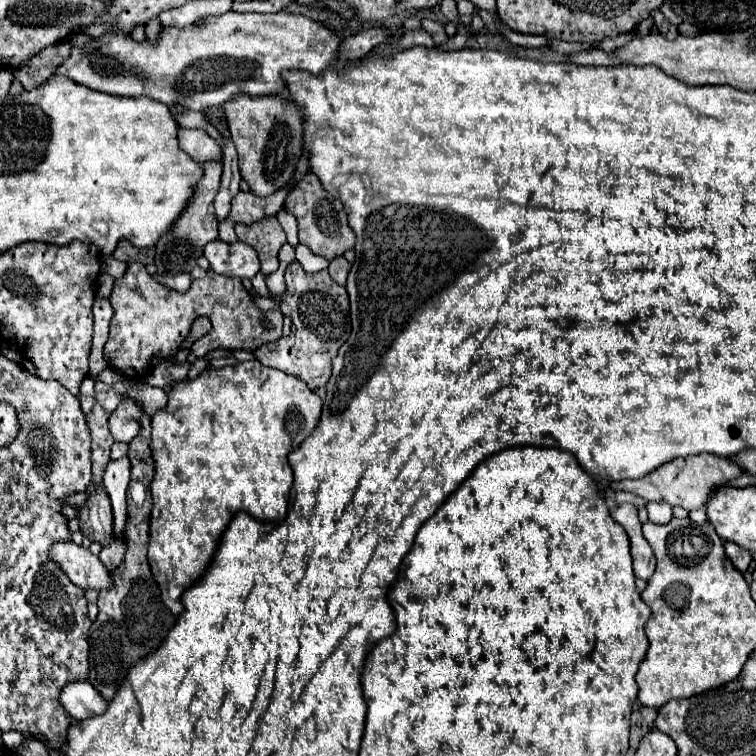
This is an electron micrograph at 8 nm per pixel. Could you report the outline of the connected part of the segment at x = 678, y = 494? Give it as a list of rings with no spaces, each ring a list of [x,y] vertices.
[[[700,453],[700,455],[690,455],[684,459],[672,459],[664,463],[662,467],[656,469],[656,473],[648,473],[642,479],[624,479],[618,483],[612,483],[610,487],[614,491],[630,491],[634,495],[640,495],[646,501],[666,501],[670,505],[680,505],[688,511],[704,507],[706,499],[724,483],[740,477],[744,471],[732,463],[732,459],[726,457],[716,457],[710,453]]]

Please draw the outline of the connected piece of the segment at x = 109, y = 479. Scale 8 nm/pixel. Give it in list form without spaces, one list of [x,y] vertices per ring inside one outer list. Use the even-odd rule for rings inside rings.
[[[124,455],[118,461],[110,461],[104,469],[102,485],[110,495],[112,501],[112,513],[114,513],[114,545],[122,541],[124,523],[128,519],[126,513],[126,487],[130,483],[130,459]]]

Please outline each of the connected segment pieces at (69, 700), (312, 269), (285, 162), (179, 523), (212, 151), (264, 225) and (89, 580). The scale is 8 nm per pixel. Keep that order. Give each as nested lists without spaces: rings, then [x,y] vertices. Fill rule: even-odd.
[[[88,681],[68,683],[64,691],[60,691],[60,703],[76,721],[82,721],[106,711],[106,701],[96,693],[96,689]]]
[[[298,245],[298,247],[296,247],[296,259],[298,259],[298,263],[302,265],[302,269],[304,269],[306,273],[318,273],[318,271],[322,271],[322,269],[328,269],[328,265],[330,265],[328,259],[310,253],[308,247],[304,247],[304,245]]]
[[[236,95],[224,105],[230,137],[238,151],[238,165],[242,179],[258,197],[268,197],[284,187],[296,169],[302,155],[302,115],[288,99],[280,97],[250,97]]]
[[[244,361],[244,363],[236,363],[232,367],[222,367],[222,369],[204,369],[196,379],[184,379],[178,381],[176,385],[172,383],[168,393],[168,405],[160,411],[156,411],[152,415],[152,459],[154,459],[154,479],[150,485],[152,491],[152,513],[150,513],[150,543],[148,543],[148,563],[152,569],[152,577],[156,579],[158,587],[160,587],[160,595],[164,605],[172,611],[172,615],[180,615],[184,611],[182,607],[182,593],[196,581],[202,577],[202,573],[208,569],[214,551],[218,547],[218,539],[224,533],[224,527],[230,523],[232,515],[236,515],[238,511],[248,511],[252,517],[256,517],[258,521],[282,521],[286,517],[288,511],[288,499],[290,499],[290,487],[292,487],[292,469],[288,465],[288,453],[290,449],[294,449],[294,445],[300,445],[318,425],[320,421],[320,411],[322,411],[322,399],[308,389],[308,385],[304,381],[300,381],[296,375],[290,373],[282,373],[278,369],[272,367],[264,367],[258,361]]]
[[[180,127],[178,139],[180,139],[180,149],[184,149],[184,153],[190,153],[190,157],[196,161],[204,163],[206,159],[218,159],[218,157],[222,159],[220,145],[204,129]]]
[[[266,217],[254,225],[236,225],[236,235],[246,245],[254,247],[260,257],[260,271],[269,275],[279,267],[278,254],[286,240],[286,234],[276,217]]]
[[[60,541],[50,547],[48,555],[58,567],[62,567],[66,577],[82,589],[100,591],[112,583],[112,579],[108,579],[110,571],[96,555],[90,553],[88,547],[80,547],[72,541]]]

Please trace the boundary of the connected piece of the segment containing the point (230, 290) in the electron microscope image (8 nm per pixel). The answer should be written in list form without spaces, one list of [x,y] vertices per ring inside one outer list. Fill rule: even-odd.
[[[128,263],[126,273],[120,279],[114,279],[114,289],[108,299],[114,315],[110,321],[110,337],[104,345],[104,359],[108,367],[122,371],[126,379],[142,379],[152,355],[174,355],[188,335],[192,321],[200,315],[206,315],[212,321],[212,331],[192,345],[196,357],[204,357],[214,349],[256,351],[256,347],[274,343],[282,337],[282,313],[278,309],[260,311],[240,279],[218,275],[212,269],[204,279],[192,279],[186,293],[178,293],[150,277],[142,263]],[[264,319],[272,323],[268,331],[262,327]]]

